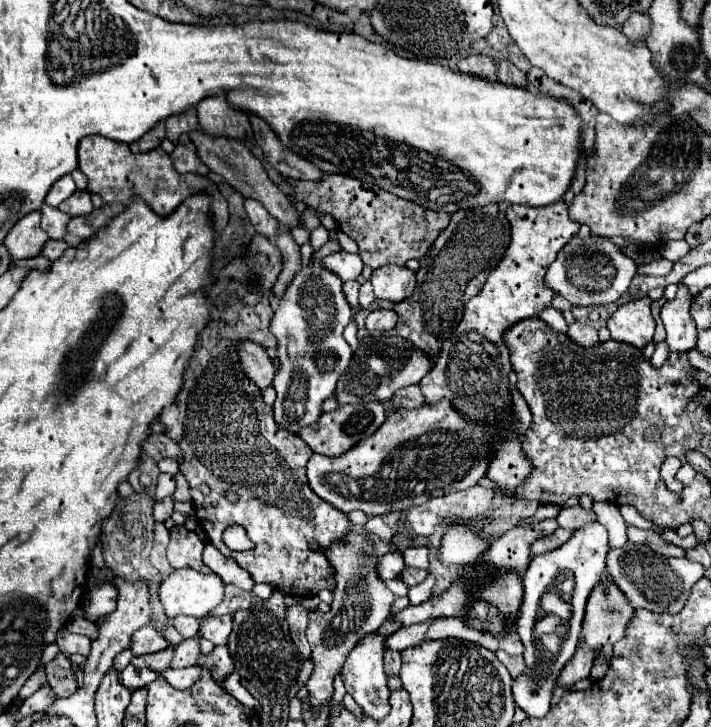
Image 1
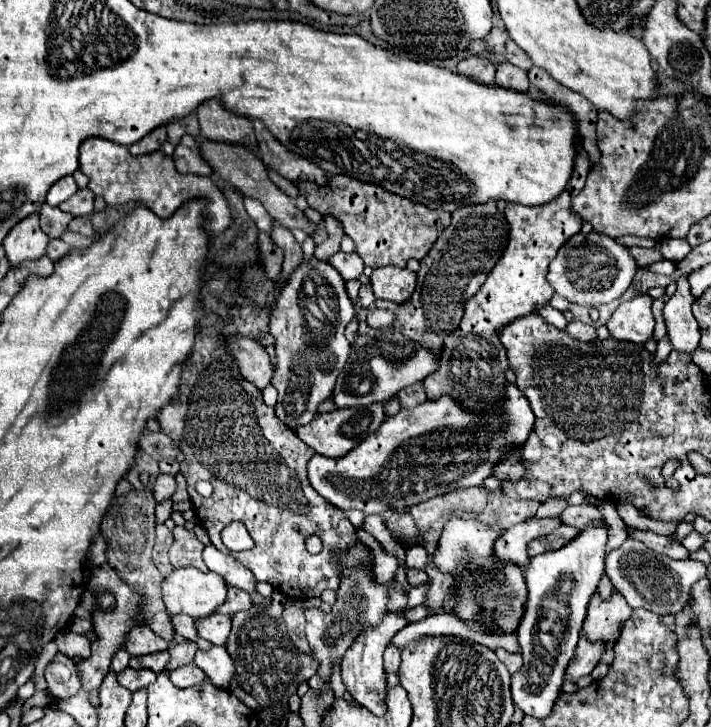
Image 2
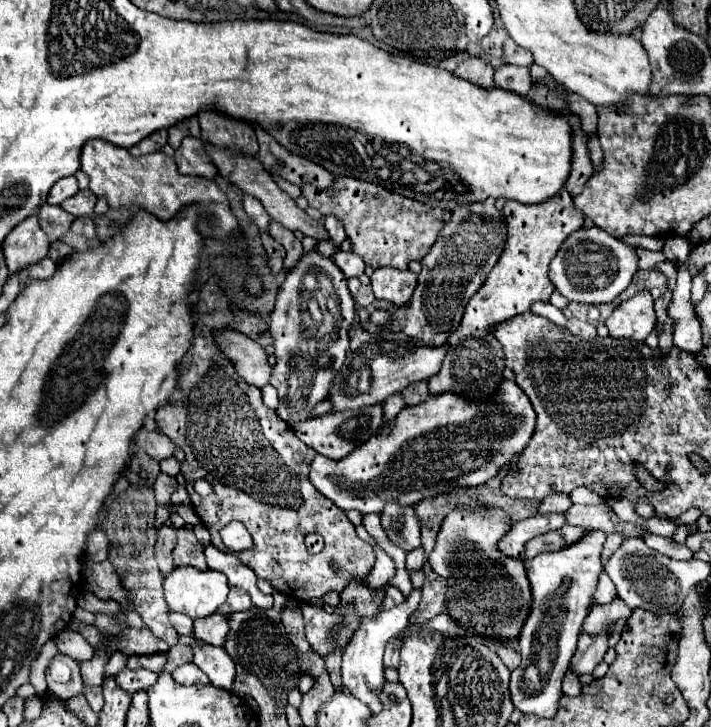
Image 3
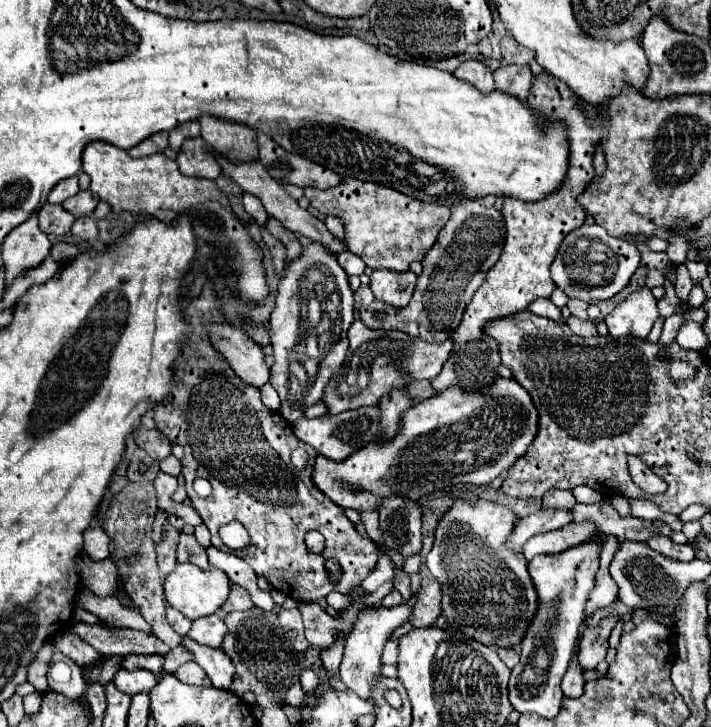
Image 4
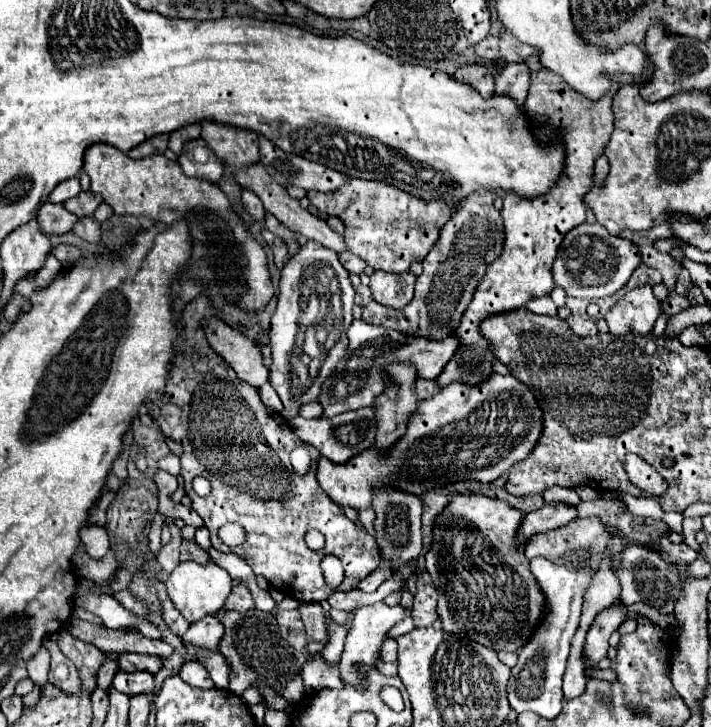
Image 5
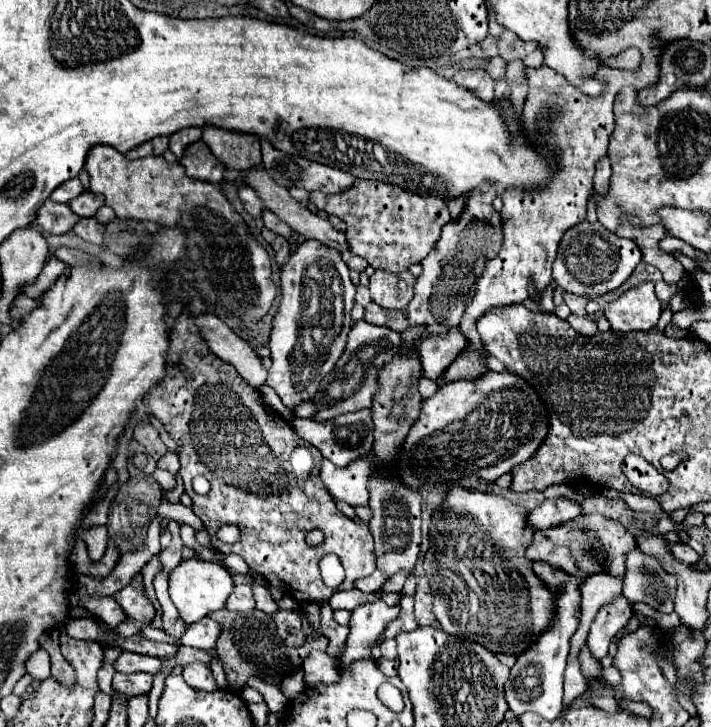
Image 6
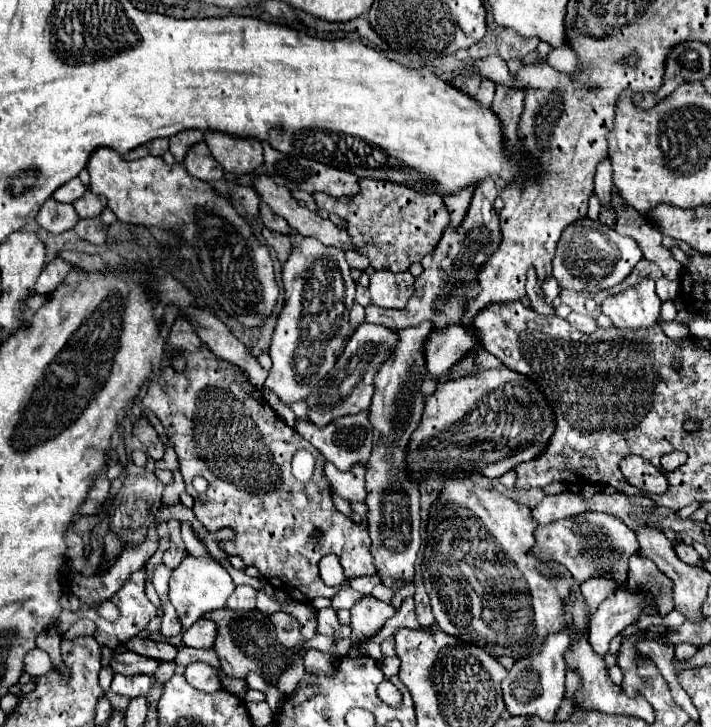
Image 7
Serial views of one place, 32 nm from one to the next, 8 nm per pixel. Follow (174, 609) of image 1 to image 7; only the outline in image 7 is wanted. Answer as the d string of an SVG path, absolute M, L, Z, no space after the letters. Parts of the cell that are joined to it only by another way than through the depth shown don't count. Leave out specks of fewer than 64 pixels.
M186 556L178 568L172 570L172 576L170 576L170 600L178 612L178 618L182 622L182 632L175 637L164 637L160 634L160 630L156 632L150 632L150 640L165 641L173 646L181 646L183 633L196 622L200 620L206 612L212 612L212 610L218 610L218 608L224 608L226 606L226 600L228 596L234 592L234 582L230 578L230 574L226 572L226 568L212 560L212 558L194 558L194 556Z

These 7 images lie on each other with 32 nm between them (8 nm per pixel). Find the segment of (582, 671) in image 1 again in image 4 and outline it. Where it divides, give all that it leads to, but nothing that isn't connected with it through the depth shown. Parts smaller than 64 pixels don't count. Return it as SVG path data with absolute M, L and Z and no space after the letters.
M606 618L602 622L602 626L598 626L594 630L586 630L582 634L580 644L578 644L578 654L576 654L576 660L582 670L594 670L598 666L598 662L604 660L606 650L608 650L608 636L610 636L616 620L618 618Z

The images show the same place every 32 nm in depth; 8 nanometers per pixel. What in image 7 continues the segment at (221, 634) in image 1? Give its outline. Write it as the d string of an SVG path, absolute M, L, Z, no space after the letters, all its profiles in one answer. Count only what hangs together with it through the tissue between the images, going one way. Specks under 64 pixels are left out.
M200 618L198 622L194 622L194 626L190 626L190 630L184 632L182 636L182 644L184 646L192 646L192 648L214 648L214 634L218 632L218 628L214 626L214 622L210 622L208 618Z

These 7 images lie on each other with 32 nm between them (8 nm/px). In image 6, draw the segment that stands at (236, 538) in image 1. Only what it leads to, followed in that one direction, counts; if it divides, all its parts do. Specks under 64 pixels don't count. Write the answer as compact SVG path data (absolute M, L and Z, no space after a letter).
M224 525L218 532L218 539L228 544L234 544L241 536L241 532L236 525Z

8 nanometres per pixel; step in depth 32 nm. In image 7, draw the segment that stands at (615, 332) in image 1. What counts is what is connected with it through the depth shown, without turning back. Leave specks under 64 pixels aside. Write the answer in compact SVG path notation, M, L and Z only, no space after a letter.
M642 280L636 286L620 292L614 298L601 303L603 314L612 320L614 328L650 328L658 322L660 316L660 298L654 292L654 280Z

